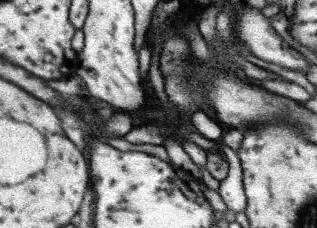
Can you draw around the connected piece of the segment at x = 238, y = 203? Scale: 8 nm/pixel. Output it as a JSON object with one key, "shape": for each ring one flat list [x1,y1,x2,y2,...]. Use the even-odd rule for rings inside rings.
{"shape":[[219,140,219,151,228,162,226,177,219,181,217,194,226,204,226,208,234,212,244,210,246,207,246,196,242,187,242,170,236,152,229,149,222,140]]}

